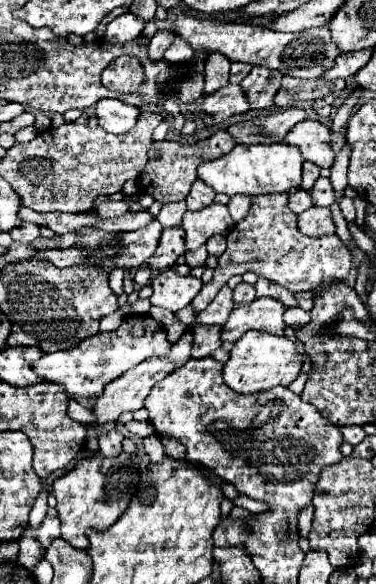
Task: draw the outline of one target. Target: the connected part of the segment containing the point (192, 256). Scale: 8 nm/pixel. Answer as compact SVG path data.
M200 246L198 250L186 250L184 256L186 256L186 264L190 268L198 268L198 266L204 266L208 252L206 252L206 246Z

